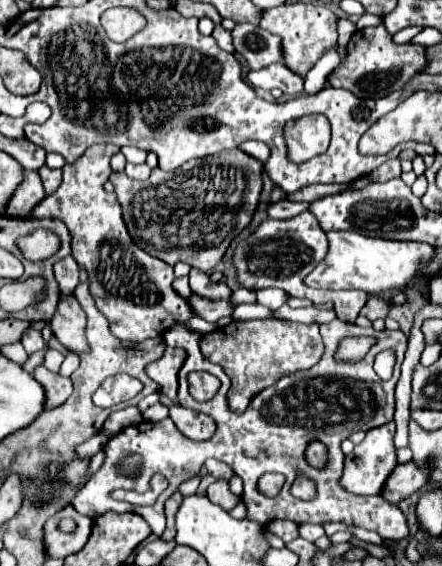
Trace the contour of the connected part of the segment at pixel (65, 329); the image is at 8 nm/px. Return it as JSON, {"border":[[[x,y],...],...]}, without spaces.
{"border":[[[60,294],[60,304],[56,316],[52,318],[52,332],[60,344],[72,352],[80,354],[90,350],[86,340],[86,314],[72,294]]]}

